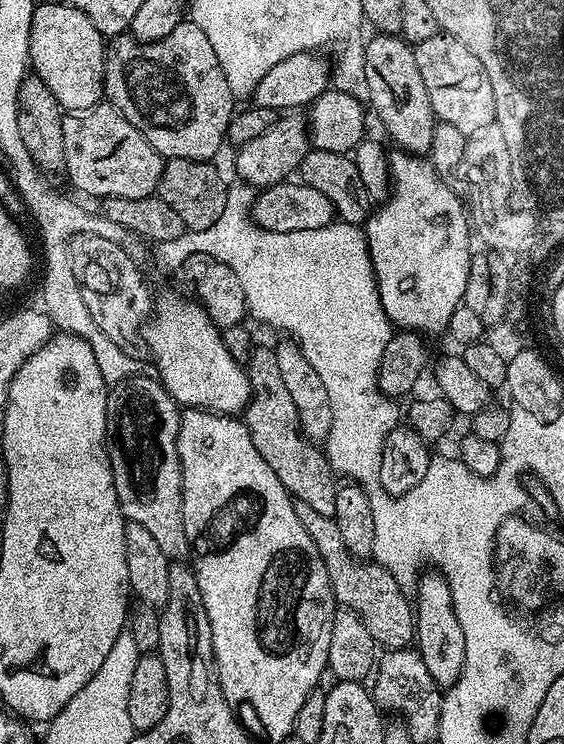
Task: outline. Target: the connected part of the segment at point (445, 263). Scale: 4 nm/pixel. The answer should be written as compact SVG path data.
M389 151L388 174L388 198L369 215L363 225L380 301L388 319L397 329L421 334L447 333L450 314L454 314L457 306L467 297L464 295L468 292L468 279L472 276L474 236L470 231L465 201L457 189L456 193L448 185L445 177L433 170L427 159L417 158L413 153Z

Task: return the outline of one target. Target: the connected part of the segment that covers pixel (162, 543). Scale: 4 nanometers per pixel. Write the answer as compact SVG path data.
M155 375L128 376L108 389L104 439L108 445L108 456L112 460L112 477L114 478L114 490L118 494L120 513L124 515L127 523L143 526L152 535L155 544L162 549L162 554L166 554L172 562L183 561L190 552L182 518L184 487L178 458L180 413L181 409L176 401L172 399Z

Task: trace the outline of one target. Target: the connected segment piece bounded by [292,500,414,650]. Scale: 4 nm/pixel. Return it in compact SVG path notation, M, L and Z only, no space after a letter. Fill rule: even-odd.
M293 500L294 514L298 514L298 522L306 526L306 534L310 534L310 542L318 550L322 558L322 566L326 566L326 574L330 578L332 594L341 609L358 614L370 630L370 634L381 649L407 648L414 640L414 612L405 589L394 582L390 573L381 564L368 560L357 560L350 550L346 550L346 542L342 542L342 533L338 531L335 519L326 514L317 514L306 502Z

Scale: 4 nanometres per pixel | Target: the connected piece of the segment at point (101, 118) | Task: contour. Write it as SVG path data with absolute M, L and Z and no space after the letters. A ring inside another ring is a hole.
M101 102L90 110L65 115L62 138L64 172L78 191L95 198L146 198L159 189L165 157L156 153L113 104Z

